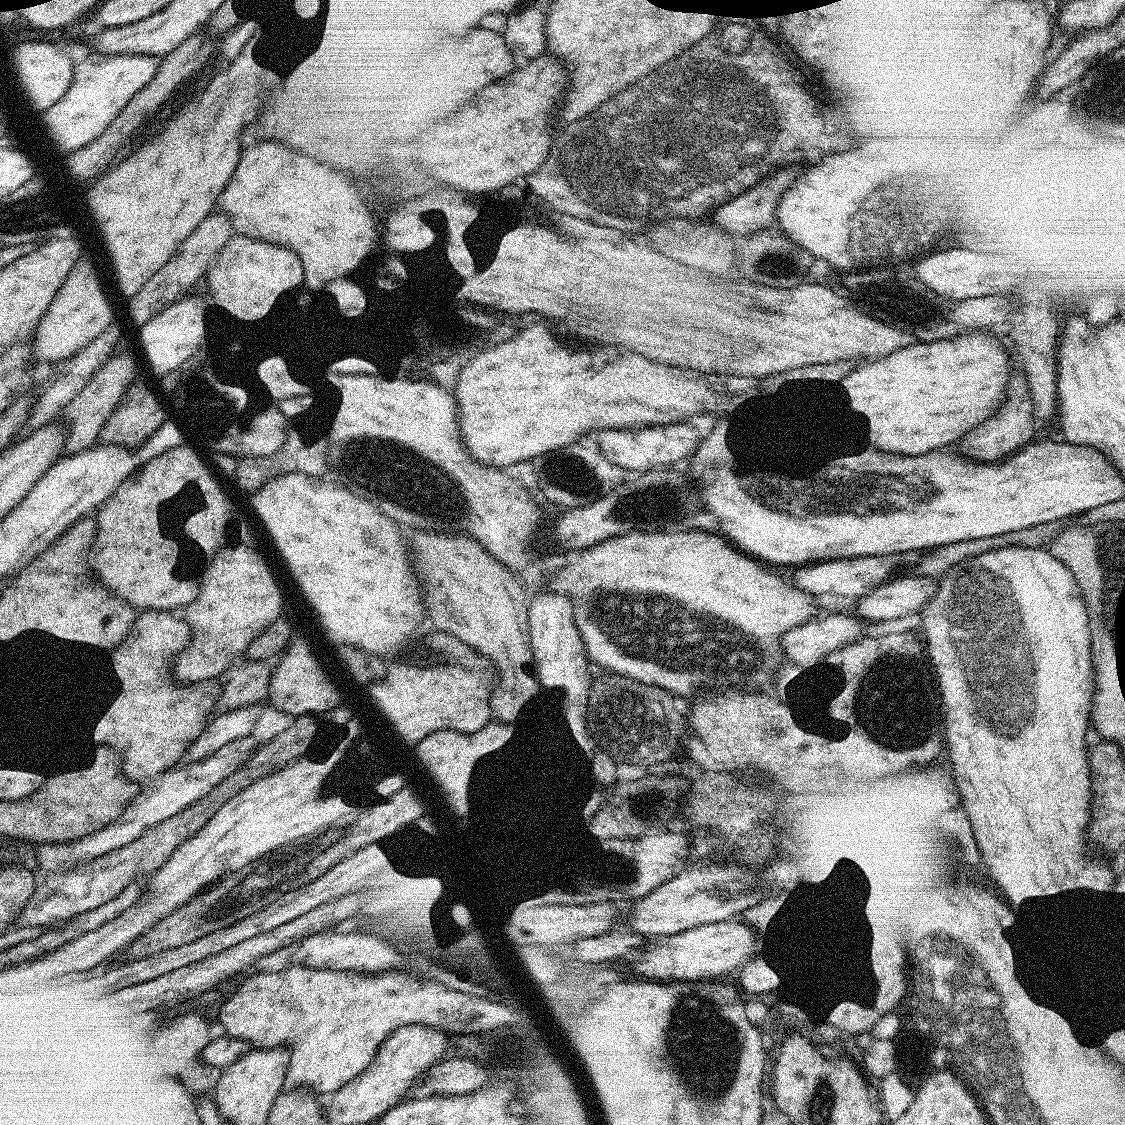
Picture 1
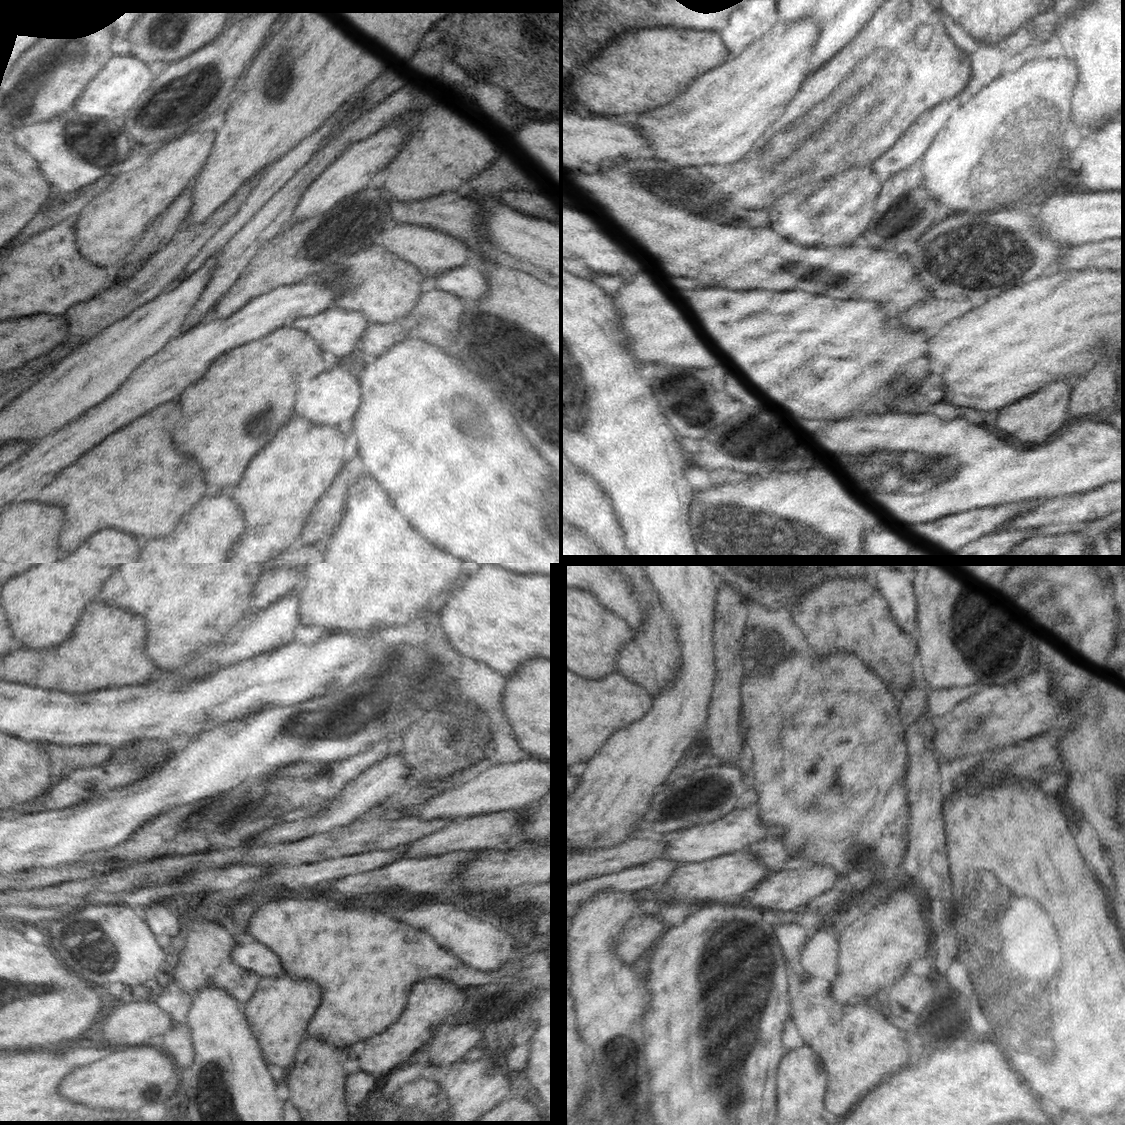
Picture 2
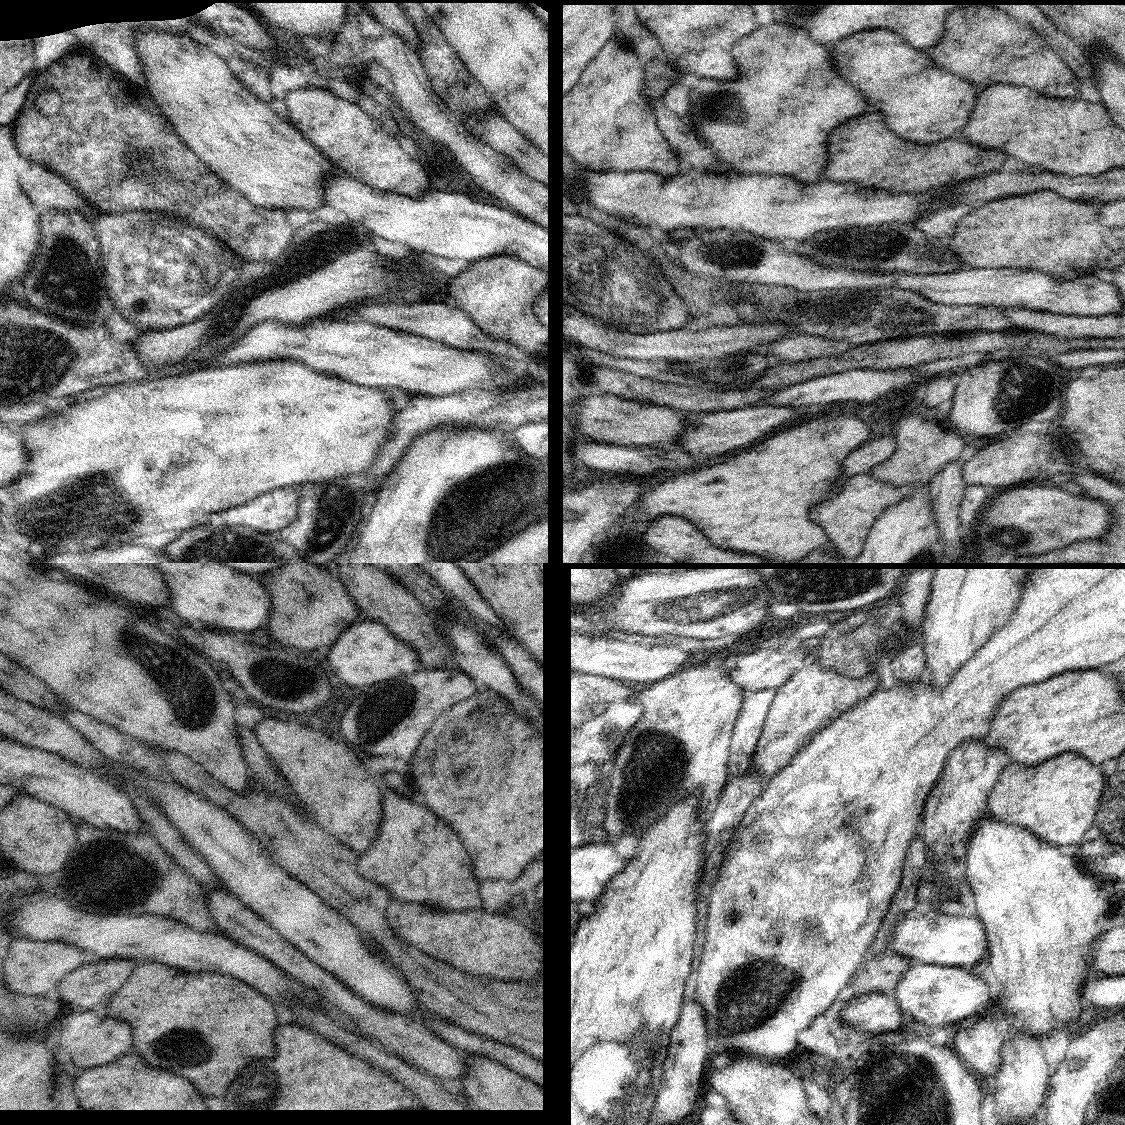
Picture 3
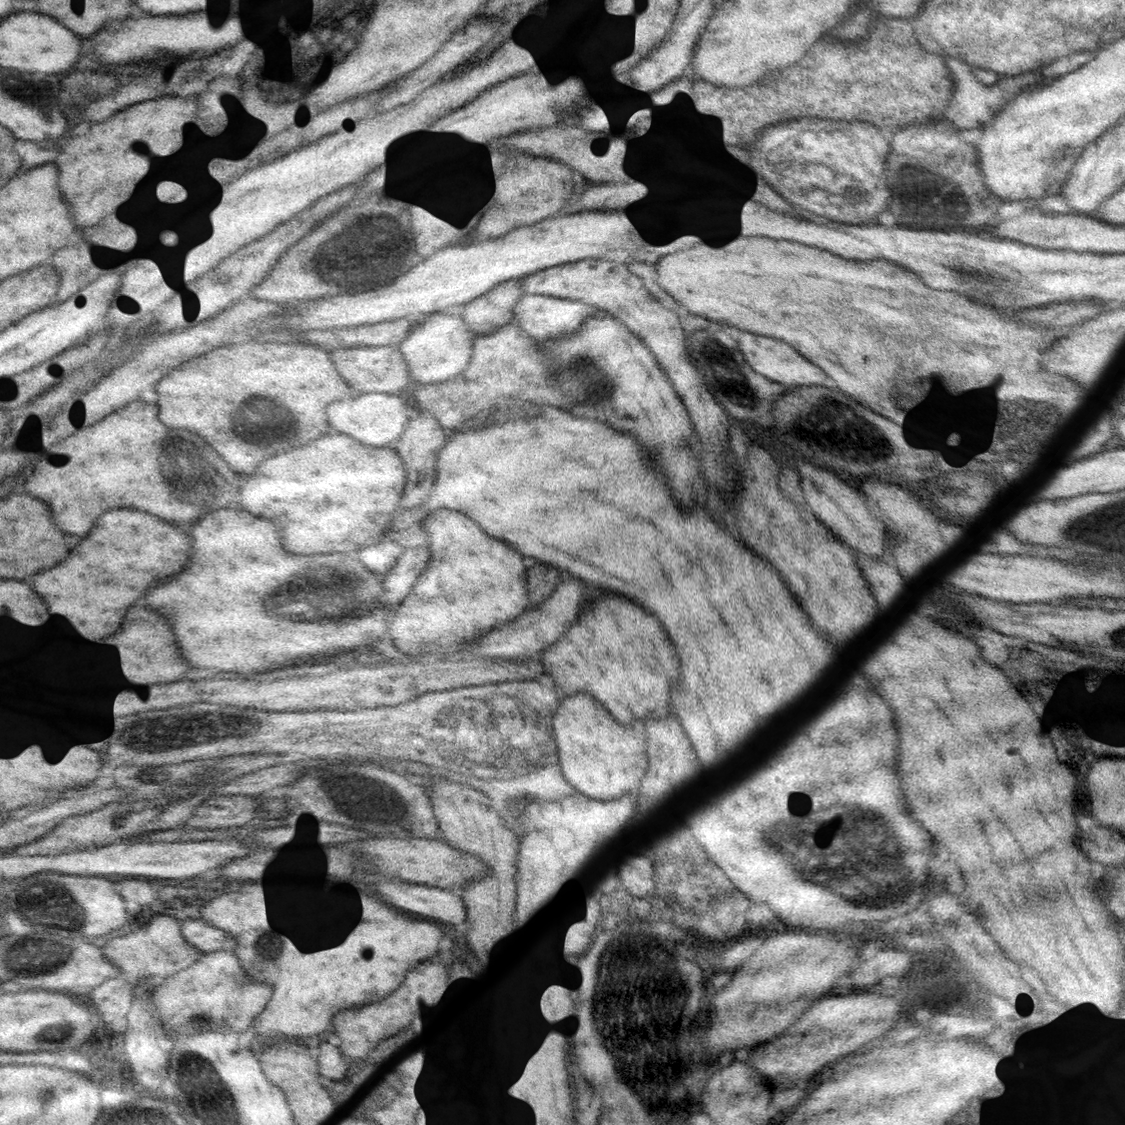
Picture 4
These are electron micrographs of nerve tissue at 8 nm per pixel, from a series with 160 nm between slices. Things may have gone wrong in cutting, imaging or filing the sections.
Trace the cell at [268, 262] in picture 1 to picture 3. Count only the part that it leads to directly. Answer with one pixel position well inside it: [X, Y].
[38, 837]

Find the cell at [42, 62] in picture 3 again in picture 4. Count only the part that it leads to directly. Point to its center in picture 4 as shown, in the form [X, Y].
[887, 2]

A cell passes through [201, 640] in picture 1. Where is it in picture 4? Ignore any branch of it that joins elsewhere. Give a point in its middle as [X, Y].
[329, 500]

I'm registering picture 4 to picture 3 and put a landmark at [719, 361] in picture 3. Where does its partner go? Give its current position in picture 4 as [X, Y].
[389, 794]

